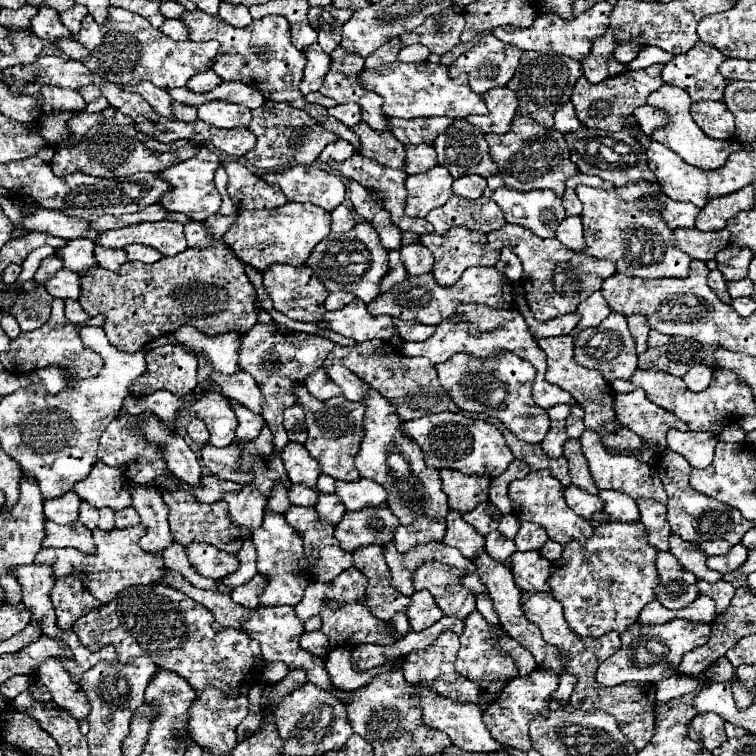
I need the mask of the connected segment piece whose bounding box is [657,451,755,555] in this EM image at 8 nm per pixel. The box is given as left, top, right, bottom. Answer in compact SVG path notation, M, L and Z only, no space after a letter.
M665 451L657 463L657 469L659 469L659 477L663 481L663 487L669 495L667 521L671 525L671 531L685 541L697 541L701 545L701 549L705 549L707 555L727 553L733 545L737 545L741 541L745 531L755 525L755 521L747 521L737 509L695 491L689 485L691 465L685 461L683 455L677 455L675 451Z

